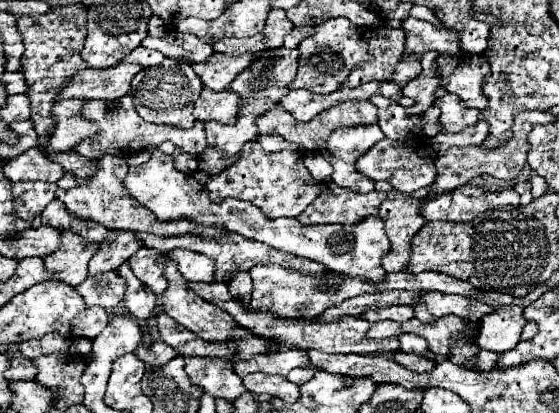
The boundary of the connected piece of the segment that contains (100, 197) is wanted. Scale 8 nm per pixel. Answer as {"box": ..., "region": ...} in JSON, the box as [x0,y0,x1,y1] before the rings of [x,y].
{"box":[56,155,228,237],"region":[[[104,155],[100,161],[100,169],[96,173],[96,177],[92,177],[92,181],[86,181],[84,185],[76,185],[72,181],[72,177],[66,173],[56,185],[56,199],[60,199],[68,211],[74,217],[80,219],[90,219],[90,221],[98,221],[102,223],[106,229],[126,229],[126,231],[146,231],[146,233],[160,233],[164,237],[174,235],[174,233],[204,233],[204,237],[220,237],[228,231],[224,229],[212,229],[206,225],[196,225],[196,223],[188,223],[188,221],[156,221],[156,217],[152,217],[152,213],[148,213],[148,209],[144,209],[140,203],[136,203],[128,191],[124,189],[124,177],[128,173],[128,163],[124,157],[116,157],[116,155]]]}

